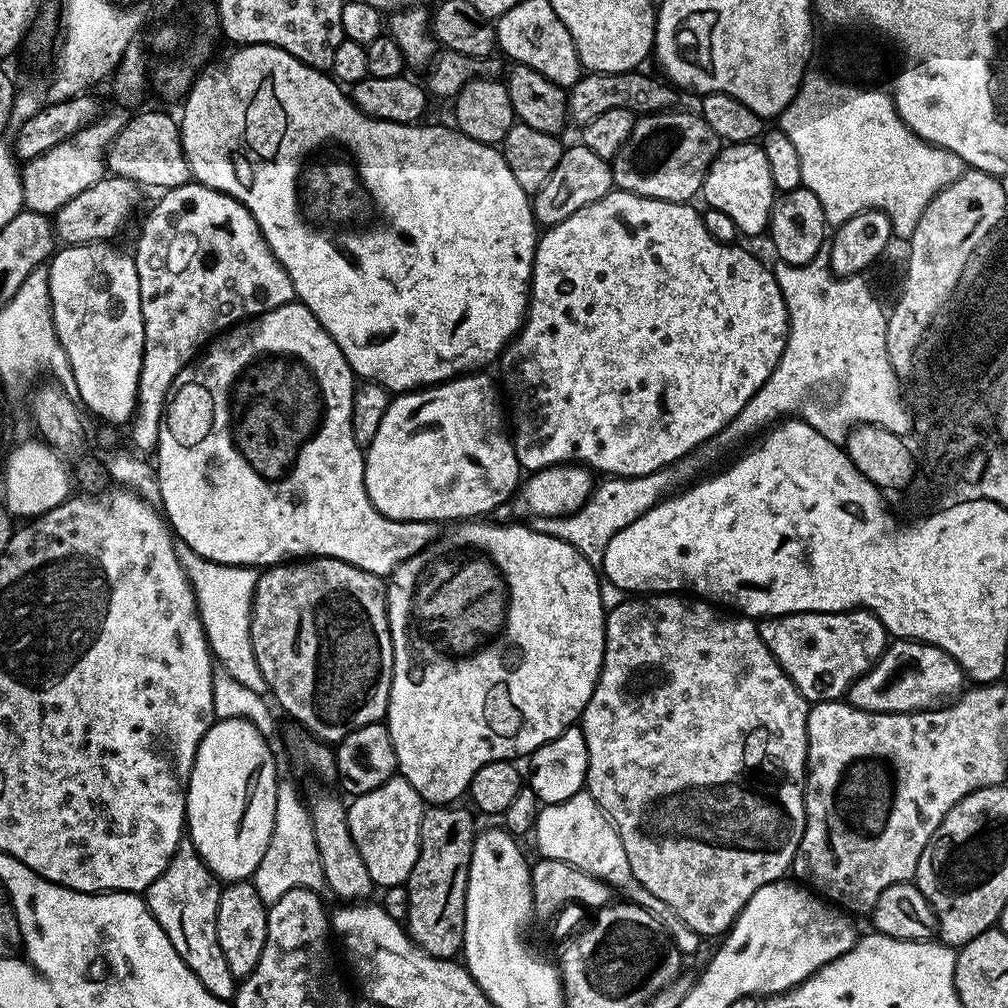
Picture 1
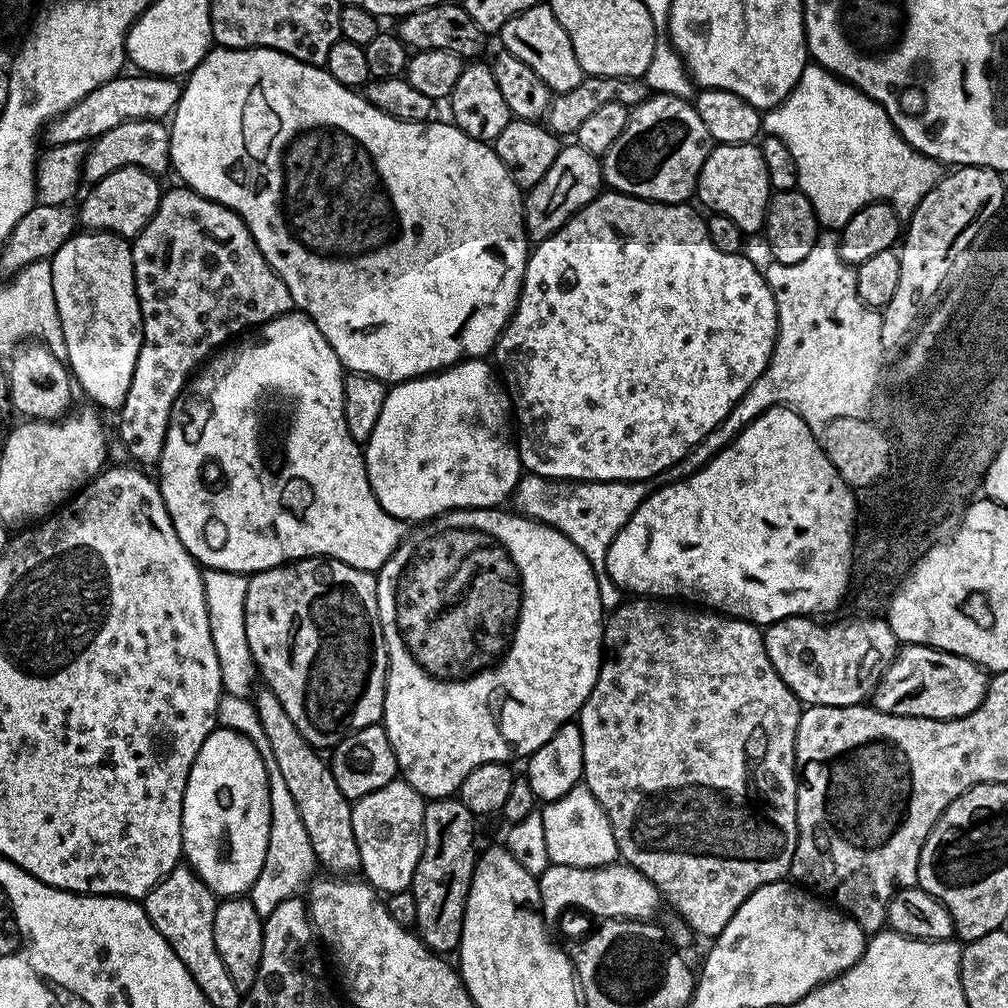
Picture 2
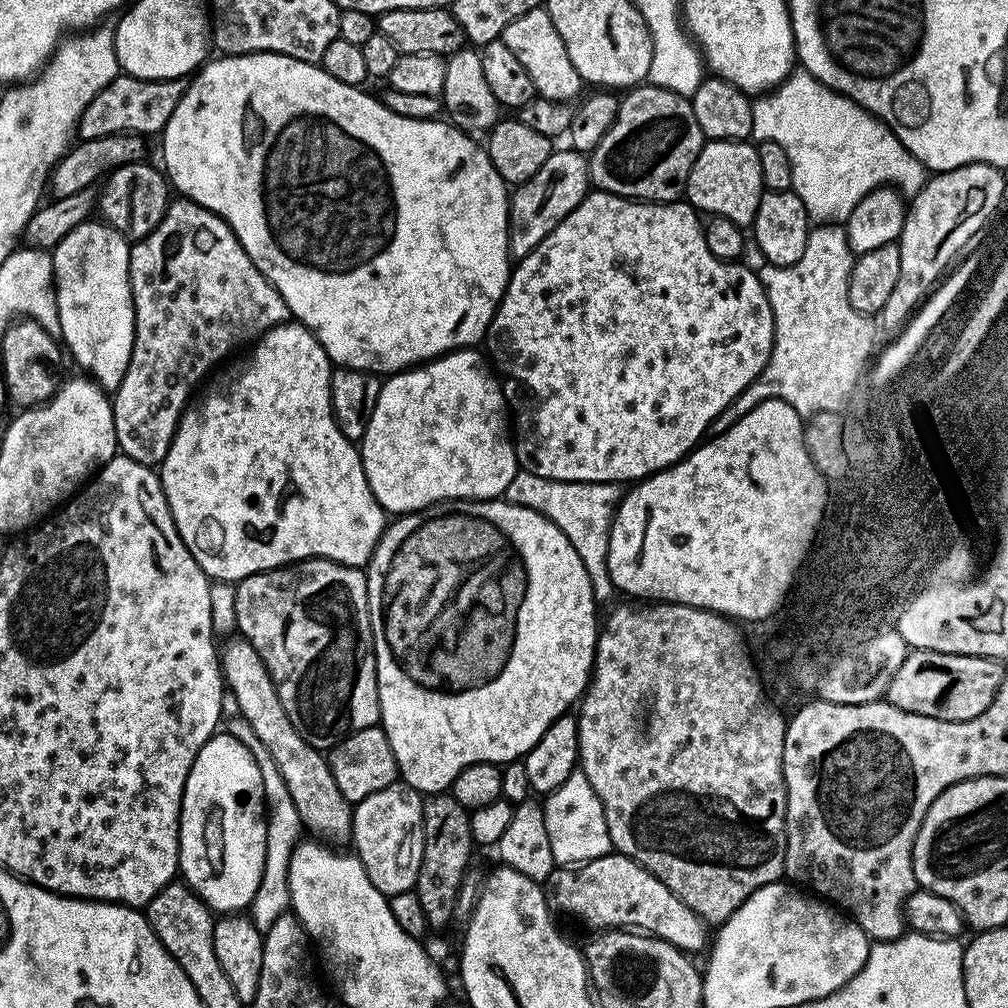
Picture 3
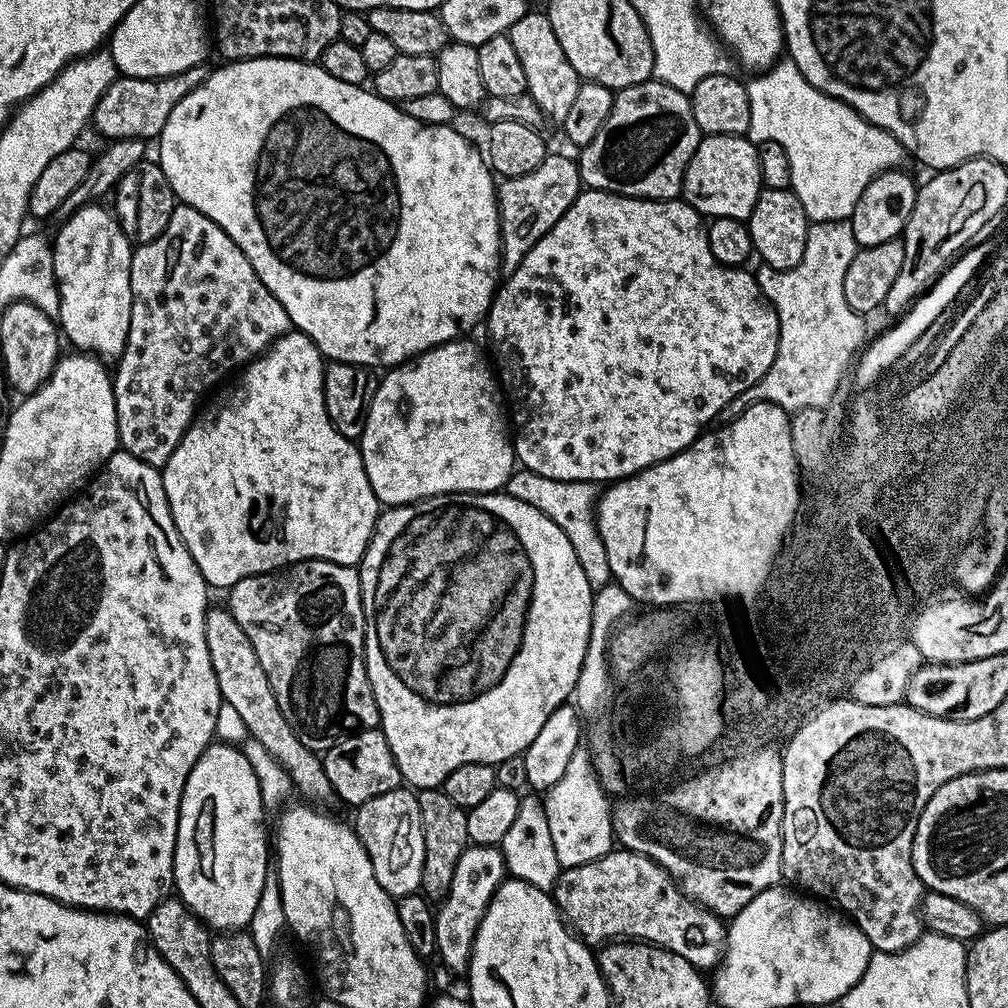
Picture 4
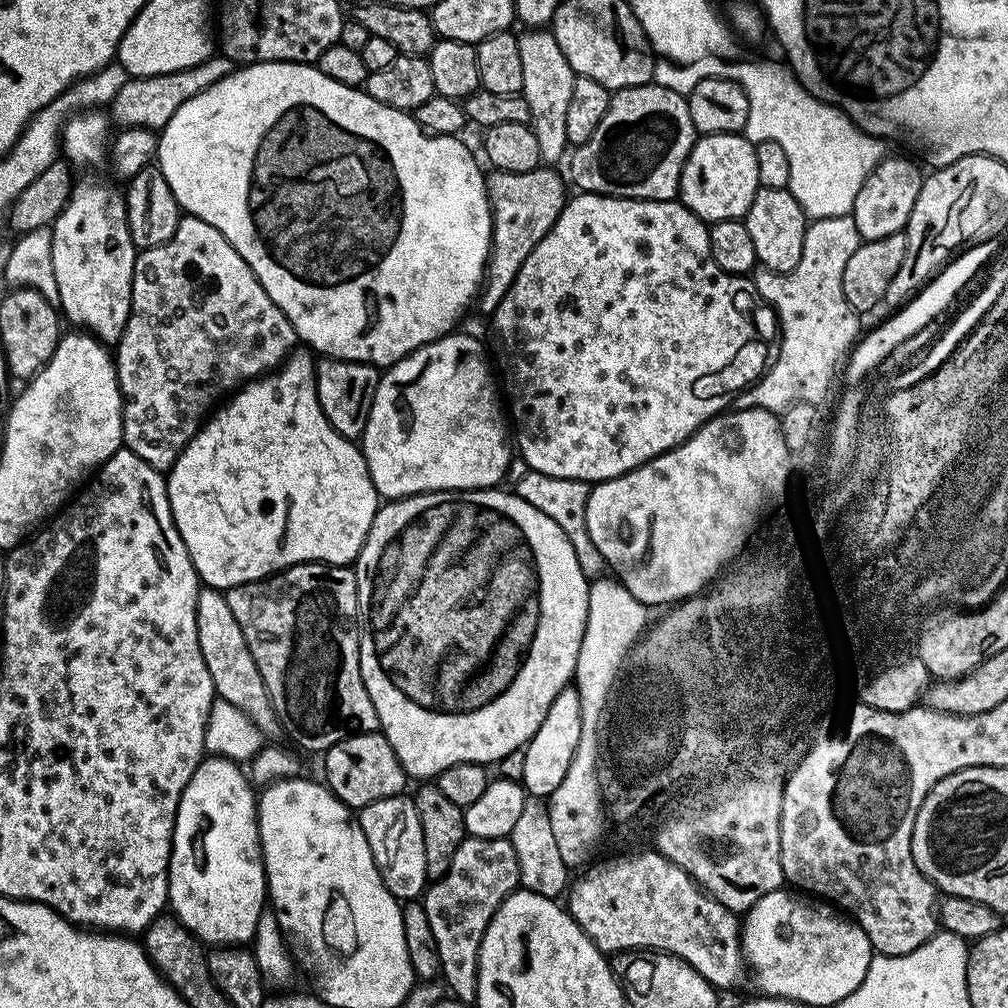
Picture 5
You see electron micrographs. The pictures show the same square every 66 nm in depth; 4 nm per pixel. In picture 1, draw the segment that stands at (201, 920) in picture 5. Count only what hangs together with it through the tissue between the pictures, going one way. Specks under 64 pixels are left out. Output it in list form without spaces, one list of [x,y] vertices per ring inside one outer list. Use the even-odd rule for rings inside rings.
[[[240,717],[217,719],[196,751],[192,773],[188,779],[186,794],[186,836],[196,852],[206,862],[212,875],[220,882],[248,880],[258,870],[262,854],[270,842],[274,830],[274,806],[276,805],[276,760],[267,744],[265,733],[259,732],[250,721]]]

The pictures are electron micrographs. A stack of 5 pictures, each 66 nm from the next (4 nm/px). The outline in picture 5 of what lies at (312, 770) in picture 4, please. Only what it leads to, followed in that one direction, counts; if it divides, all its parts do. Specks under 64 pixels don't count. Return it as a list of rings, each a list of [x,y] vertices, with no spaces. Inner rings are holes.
[[[204,586],[197,593],[196,630],[198,646],[206,662],[206,670],[210,670],[217,697],[242,710],[242,714],[246,714],[246,718],[250,718],[250,722],[259,730],[261,737],[276,738],[276,735],[281,735],[280,720],[268,698],[262,674],[258,674],[254,654],[250,654],[250,646],[246,646],[246,638],[234,614],[230,614],[228,597],[221,589]]]

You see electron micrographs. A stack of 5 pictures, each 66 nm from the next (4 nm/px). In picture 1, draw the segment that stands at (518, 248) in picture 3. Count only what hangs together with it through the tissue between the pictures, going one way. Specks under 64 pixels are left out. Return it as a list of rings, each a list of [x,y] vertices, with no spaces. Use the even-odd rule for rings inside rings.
[[[576,142],[576,145],[565,147],[562,158],[558,162],[558,166],[554,166],[554,174],[550,174],[550,182],[546,182],[546,186],[542,186],[540,192],[534,196],[534,215],[537,225],[551,226],[562,222],[566,218],[570,218],[570,214],[574,214],[574,210],[582,210],[582,206],[590,206],[590,202],[598,202],[598,198],[605,196],[607,192],[613,191],[612,183],[612,166],[607,160],[603,160],[594,154],[593,150],[587,148],[582,142]]]

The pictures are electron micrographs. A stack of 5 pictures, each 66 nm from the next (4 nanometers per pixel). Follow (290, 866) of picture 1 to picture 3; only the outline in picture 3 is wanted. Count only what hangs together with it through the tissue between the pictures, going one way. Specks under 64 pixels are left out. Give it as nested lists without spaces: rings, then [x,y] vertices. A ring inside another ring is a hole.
[[[242,718],[227,721],[227,731],[231,732],[237,740],[248,747],[256,765],[260,767],[262,774],[262,786],[266,797],[266,815],[268,817],[268,829],[266,830],[266,862],[262,870],[262,882],[258,882],[258,890],[254,894],[250,905],[250,915],[254,926],[258,926],[260,932],[267,932],[278,918],[289,911],[292,899],[290,898],[290,882],[288,871],[290,870],[290,858],[294,854],[296,845],[301,843],[302,825],[298,818],[298,810],[294,810],[294,802],[286,790],[286,782],[282,782],[278,766],[274,766],[274,758],[270,758],[270,750],[258,742],[258,738],[250,730],[250,726]]]

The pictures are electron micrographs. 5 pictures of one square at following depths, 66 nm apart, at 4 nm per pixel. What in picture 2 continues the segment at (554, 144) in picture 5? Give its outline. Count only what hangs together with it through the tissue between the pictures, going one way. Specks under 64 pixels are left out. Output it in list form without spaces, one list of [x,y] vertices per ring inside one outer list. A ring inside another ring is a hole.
[[[542,2],[538,6],[530,6],[530,10],[522,10],[498,34],[498,40],[501,40],[503,51],[510,53],[514,58],[526,62],[534,74],[551,88],[553,93],[559,94],[574,90],[578,82],[582,82],[585,73],[578,66],[578,58],[572,49],[570,38],[566,30],[562,30],[562,22],[554,18],[554,10],[547,2]]]

